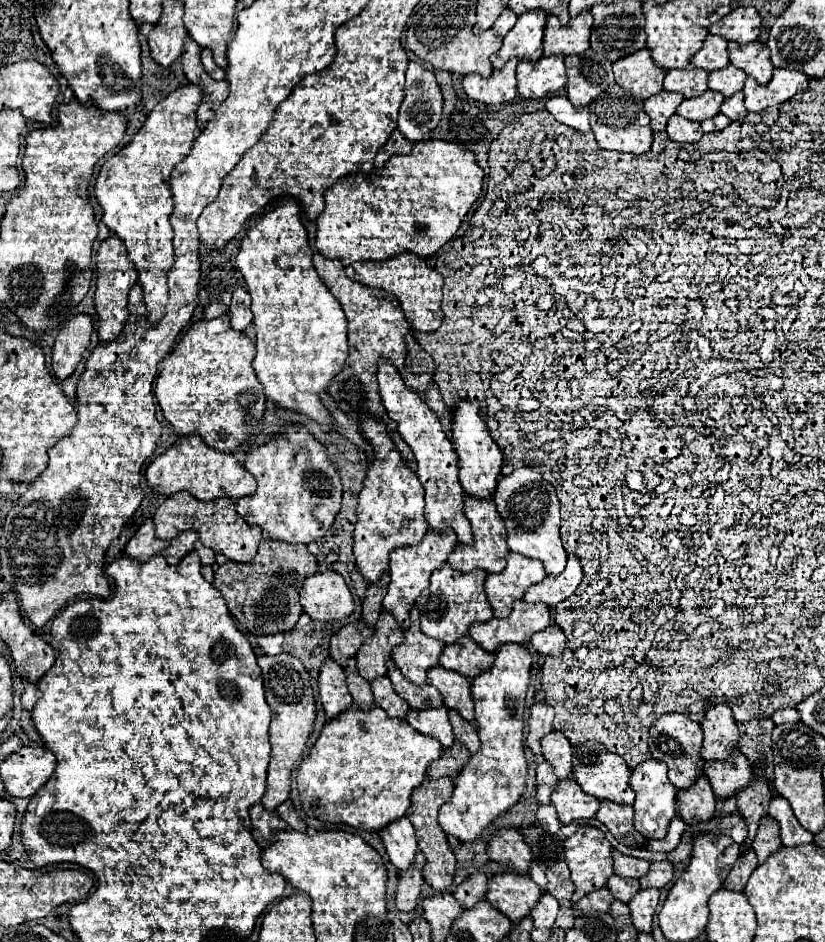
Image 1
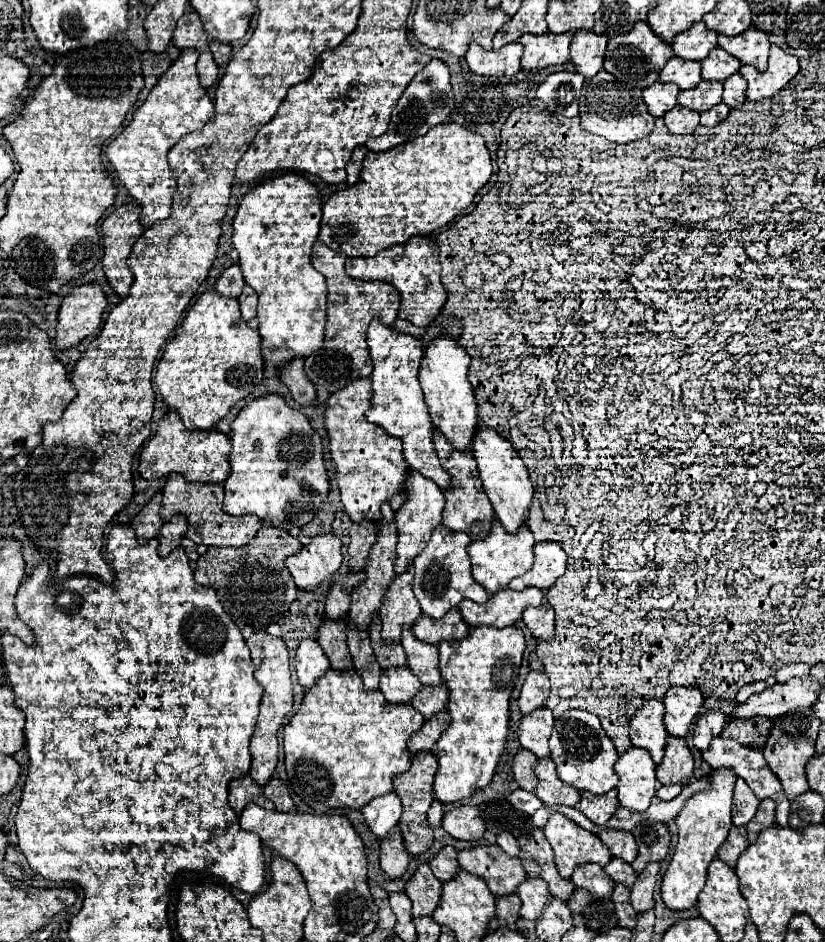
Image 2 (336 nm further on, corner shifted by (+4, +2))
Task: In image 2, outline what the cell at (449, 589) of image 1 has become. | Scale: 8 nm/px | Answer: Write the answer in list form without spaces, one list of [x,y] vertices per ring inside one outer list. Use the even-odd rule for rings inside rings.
[[[445,526],[435,528],[431,540],[419,554],[419,558],[413,562],[415,566],[415,580],[413,580],[413,592],[419,600],[421,612],[431,618],[445,616],[451,608],[457,608],[461,600],[469,598],[477,604],[485,604],[489,594],[481,584],[477,584],[471,576],[471,560],[467,554],[467,546],[471,544],[471,538],[463,532],[449,532]]]

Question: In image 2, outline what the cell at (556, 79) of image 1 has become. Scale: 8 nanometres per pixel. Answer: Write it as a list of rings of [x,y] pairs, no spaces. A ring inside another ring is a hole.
[[[545,32],[541,36],[523,34],[519,42],[525,46],[521,66],[523,70],[543,70],[557,64],[569,62],[569,42],[573,32],[551,34]]]

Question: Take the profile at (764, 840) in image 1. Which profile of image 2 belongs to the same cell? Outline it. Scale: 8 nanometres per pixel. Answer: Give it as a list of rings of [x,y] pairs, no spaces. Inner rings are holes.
[[[763,800],[759,804],[759,810],[755,814],[755,818],[747,824],[747,836],[749,836],[749,842],[753,844],[759,836],[761,830],[769,828],[775,824],[775,802],[773,800]]]

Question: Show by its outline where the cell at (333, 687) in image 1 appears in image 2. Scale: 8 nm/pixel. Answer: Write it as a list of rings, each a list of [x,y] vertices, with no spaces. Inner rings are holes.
[[[303,638],[295,654],[295,670],[299,684],[303,688],[311,688],[329,668],[329,660],[319,648],[319,642],[315,638]]]

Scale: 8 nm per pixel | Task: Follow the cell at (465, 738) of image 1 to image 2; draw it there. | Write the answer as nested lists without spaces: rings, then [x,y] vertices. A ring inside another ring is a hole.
[[[445,684],[441,686],[425,686],[421,692],[413,698],[411,706],[423,714],[425,720],[429,720],[435,712],[441,712],[449,706],[449,692]]]

